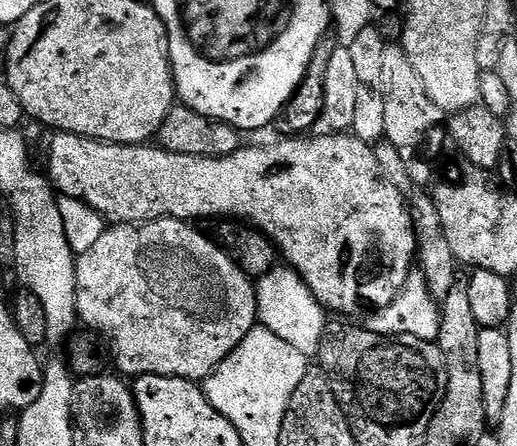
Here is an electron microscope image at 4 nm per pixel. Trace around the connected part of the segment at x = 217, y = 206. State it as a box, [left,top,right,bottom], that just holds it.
[46,132,418,318]

